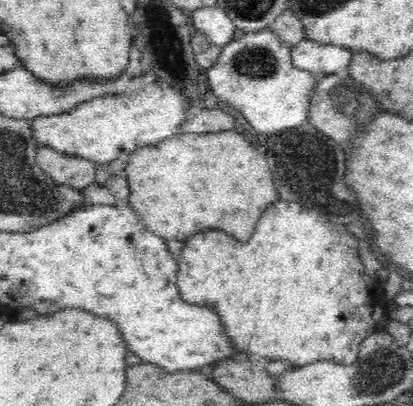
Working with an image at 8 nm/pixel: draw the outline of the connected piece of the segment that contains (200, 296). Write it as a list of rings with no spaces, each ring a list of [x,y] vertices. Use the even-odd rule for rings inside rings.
[[[279,199],[263,211],[249,241],[239,241],[221,229],[195,231],[184,241],[177,257],[177,283],[186,301],[215,303],[223,319],[227,319],[231,335],[235,335],[241,347],[249,349],[249,355],[287,359],[299,366],[317,362],[355,363],[361,340],[380,326],[371,319],[377,294],[367,283],[357,243],[347,225],[333,223],[315,207]]]

